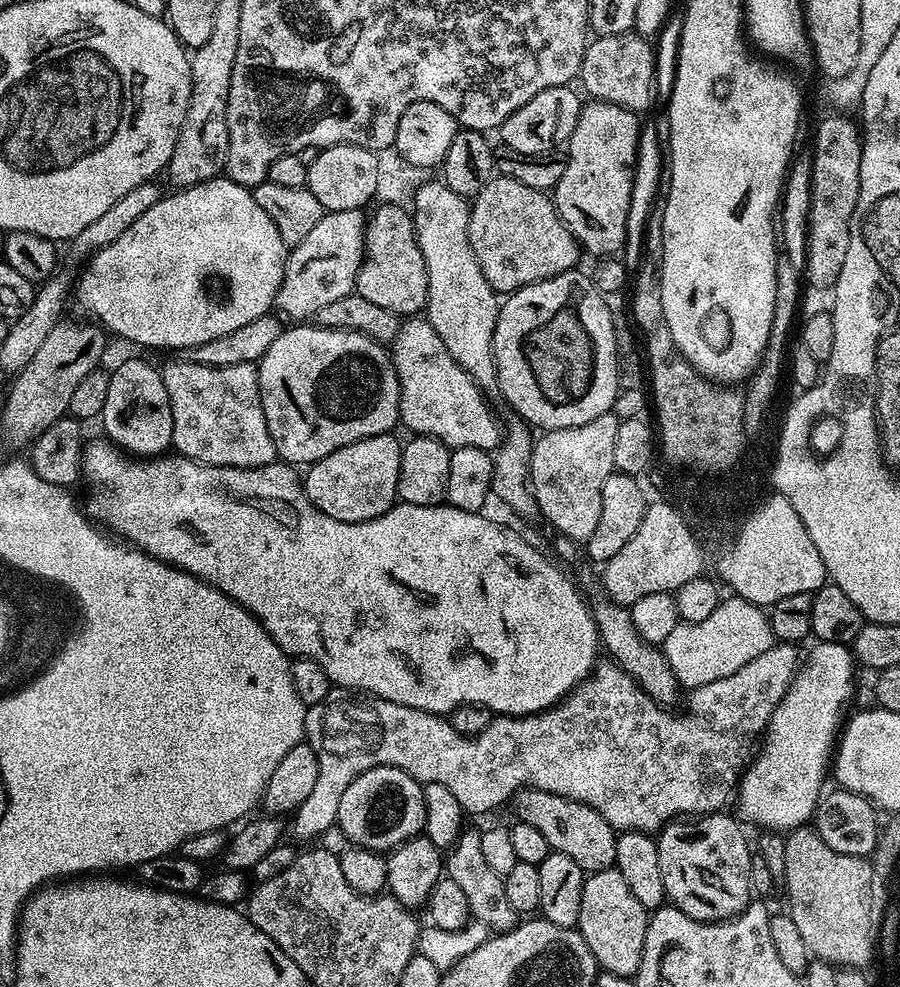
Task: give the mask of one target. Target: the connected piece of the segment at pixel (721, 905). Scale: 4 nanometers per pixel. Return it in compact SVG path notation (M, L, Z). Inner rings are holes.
M718 811L695 818L677 818L659 829L656 840L667 899L690 914L690 918L711 924L734 918L754 900L750 886L753 849L748 849L741 821L735 815L724 815Z

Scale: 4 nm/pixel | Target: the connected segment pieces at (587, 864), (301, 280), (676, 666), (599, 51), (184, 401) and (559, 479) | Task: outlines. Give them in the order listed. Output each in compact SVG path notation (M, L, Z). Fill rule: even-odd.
M524 788L512 797L510 804L516 807L515 819L519 823L538 826L549 849L566 854L566 858L574 858L586 874L601 872L615 865L618 833L608 825L606 818L602 818L602 814L598 814L598 810L537 788Z
M361 209L325 212L322 222L310 230L309 236L291 245L275 303L277 309L281 308L292 319L289 321L307 321L315 317L322 306L327 306L337 298L353 295L366 251L365 227L366 216Z
M732 594L721 599L719 606L703 622L679 623L666 637L662 651L673 671L679 687L691 690L718 682L718 678L730 678L734 670L742 670L746 662L754 662L758 654L766 654L774 643L772 621L761 605L751 604Z
M635 31L614 34L613 36L596 36L584 49L584 57L580 63L578 84L589 92L592 100L604 100L614 106L622 106L626 110L643 114L652 104L656 96L656 56L647 39L637 36Z
M187 358L163 365L162 375L172 411L172 448L179 455L210 466L257 468L277 463L276 447L266 426L266 414L260 401L260 373L256 364L238 366L202 366Z
M611 411L582 426L553 428L532 445L530 483L539 515L545 516L561 536L587 542L602 515L602 486L614 471L614 438L620 419Z

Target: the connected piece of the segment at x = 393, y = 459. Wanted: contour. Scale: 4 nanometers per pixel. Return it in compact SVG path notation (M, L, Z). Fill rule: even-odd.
M383 432L350 442L350 446L342 446L311 465L303 473L302 483L313 506L322 510L322 514L330 514L330 518L347 524L366 522L389 512L397 503L400 491L402 444L394 437L392 432Z

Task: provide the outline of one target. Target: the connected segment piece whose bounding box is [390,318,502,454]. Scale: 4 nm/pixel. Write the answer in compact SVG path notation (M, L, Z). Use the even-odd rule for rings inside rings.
M427 318L403 321L390 345L392 364L400 379L400 424L417 436L433 436L449 450L477 448L495 453L502 439L502 424L492 413L489 397L450 358L450 350L442 346L442 338L434 334Z

